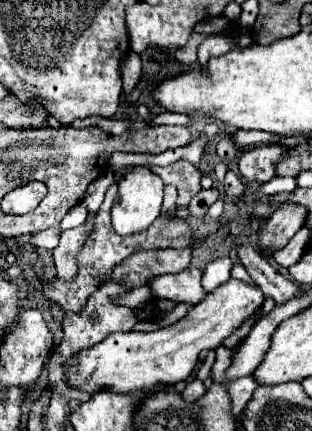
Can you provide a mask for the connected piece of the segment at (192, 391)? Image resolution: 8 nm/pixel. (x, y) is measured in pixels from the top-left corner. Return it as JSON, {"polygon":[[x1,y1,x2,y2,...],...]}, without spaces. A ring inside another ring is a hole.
{"polygon":[[196,377,194,381,190,381,190,383,186,385,186,389,182,391,182,395,186,395,186,399,200,399,200,397,204,395,204,391,206,391,204,381]]}

